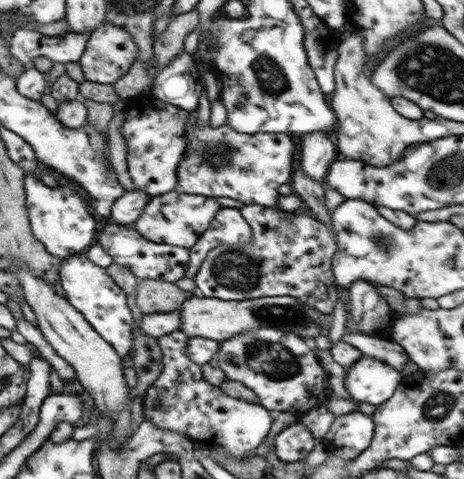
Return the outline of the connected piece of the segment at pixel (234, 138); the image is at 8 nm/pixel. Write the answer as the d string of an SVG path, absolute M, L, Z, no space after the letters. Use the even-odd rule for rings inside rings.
M197 113L189 116L186 136L190 136L190 144L186 148L186 160L182 160L182 172L177 172L177 185L182 187L184 193L202 196L234 198L245 205L258 204L266 208L279 208L278 188L282 184L291 182L293 173L292 162L296 152L296 144L288 133L256 133L242 134L225 123L214 128L210 124L204 127L196 125Z

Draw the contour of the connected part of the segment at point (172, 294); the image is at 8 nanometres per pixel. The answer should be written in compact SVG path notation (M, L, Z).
M142 278L136 288L137 305L143 314L179 311L186 300L186 290L175 282Z

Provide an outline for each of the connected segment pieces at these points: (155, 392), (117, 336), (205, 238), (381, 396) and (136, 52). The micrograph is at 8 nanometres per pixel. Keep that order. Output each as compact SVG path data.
M181 331L159 336L156 343L162 349L162 374L147 390L142 412L154 427L182 433L192 442L198 441L212 449L225 448L229 456L248 458L267 438L272 426L270 411L264 405L231 398L216 385L209 384L202 376L200 365L186 356L189 336Z
M80 252L78 256L62 258L60 279L65 296L84 316L87 321L104 337L111 345L114 345L118 354L126 356L132 348L132 315L130 307L126 306L126 294L120 286L114 284L114 280L106 274L106 268L100 268L92 264L86 257L86 252Z
M222 207L208 230L202 233L194 247L189 248L189 263L184 276L194 278L208 251L218 245L243 245L252 238L252 229L236 207Z
M370 356L358 358L345 371L344 387L351 399L375 407L387 402L404 381L401 372Z
M104 24L98 27L91 32L87 41L88 44L84 54L79 60L86 81L105 85L114 84L129 71L129 68L133 66L138 56L140 56L140 47L134 41L132 33L114 26L114 24Z

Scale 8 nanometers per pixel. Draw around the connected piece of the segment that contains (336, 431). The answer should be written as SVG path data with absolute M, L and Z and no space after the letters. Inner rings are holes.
M355 410L336 416L334 424L330 426L332 444L344 459L355 459L370 446L375 430L371 416Z

